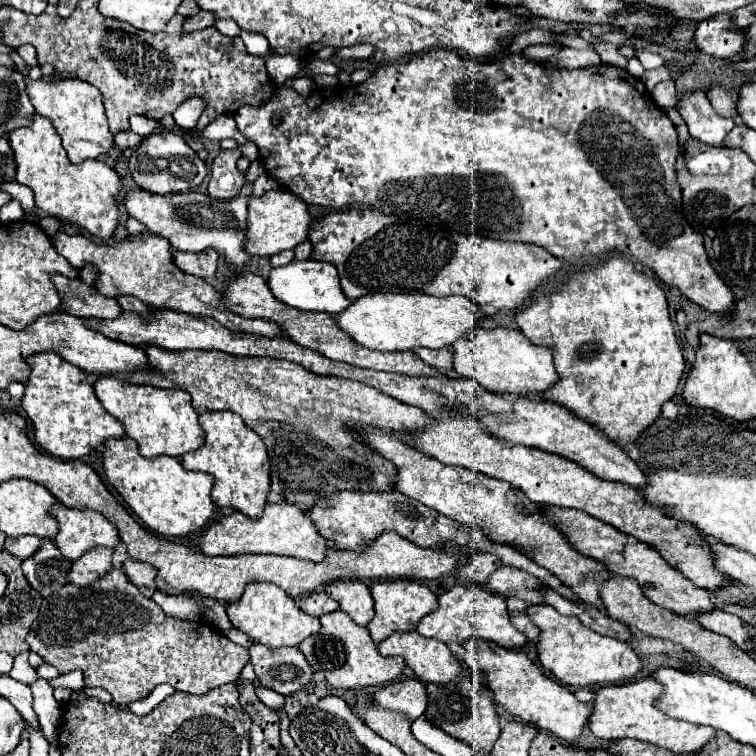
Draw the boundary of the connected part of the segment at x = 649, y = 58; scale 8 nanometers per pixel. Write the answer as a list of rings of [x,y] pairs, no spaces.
[[[637,51],[635,55],[637,55],[637,59],[641,61],[641,65],[643,65],[645,69],[655,69],[655,67],[661,67],[661,65],[665,63],[661,55],[651,53],[651,51]]]

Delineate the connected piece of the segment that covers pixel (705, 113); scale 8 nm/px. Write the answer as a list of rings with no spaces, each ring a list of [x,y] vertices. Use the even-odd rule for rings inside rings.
[[[703,91],[685,95],[679,103],[679,113],[685,119],[691,137],[713,147],[723,147],[727,133],[735,127],[731,119],[715,113]]]

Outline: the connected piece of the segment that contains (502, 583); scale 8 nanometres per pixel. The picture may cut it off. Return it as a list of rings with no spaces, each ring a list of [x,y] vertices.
[[[503,565],[503,567],[495,569],[491,573],[491,577],[487,579],[485,587],[491,589],[493,593],[503,595],[503,597],[515,595],[515,597],[527,599],[531,603],[543,603],[541,595],[537,593],[541,583],[533,575],[529,575],[521,569],[515,569],[515,567],[505,567]]]

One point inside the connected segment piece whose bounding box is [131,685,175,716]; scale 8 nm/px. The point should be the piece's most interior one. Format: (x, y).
(141, 708)

